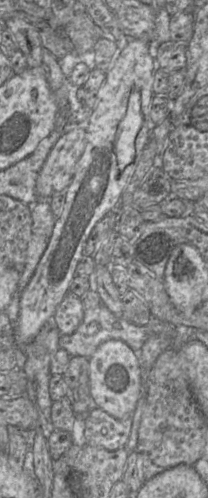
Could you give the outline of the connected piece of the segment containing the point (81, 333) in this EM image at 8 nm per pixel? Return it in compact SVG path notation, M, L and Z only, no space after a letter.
M103 303L95 308L84 310L84 317L78 329L70 335L61 335L59 347L65 349L71 357L84 356L89 358L100 344L108 340L121 340L125 342L133 351L140 351L145 341L153 335L173 335L175 326L161 321L155 317L147 325L135 325L122 317L114 315Z

